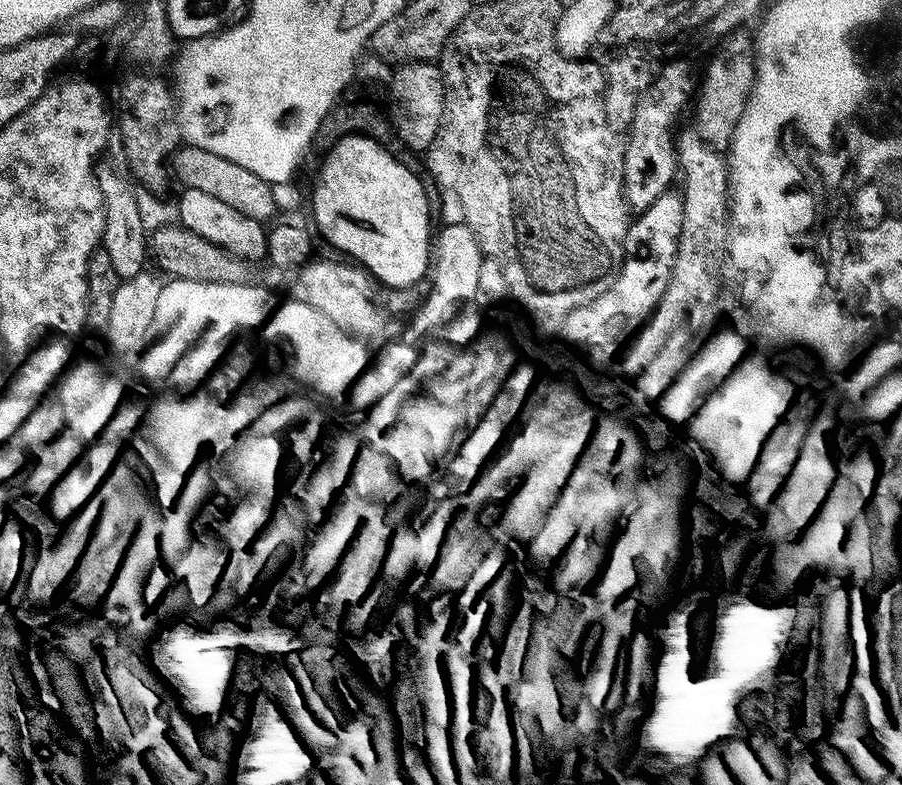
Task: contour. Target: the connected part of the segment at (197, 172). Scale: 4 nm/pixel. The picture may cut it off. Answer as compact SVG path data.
M183 145L174 157L176 172L187 188L203 190L219 198L234 210L261 222L268 222L278 209L275 204L271 183L264 177L257 175L248 167L233 160L222 157L217 152L210 151L206 146Z

